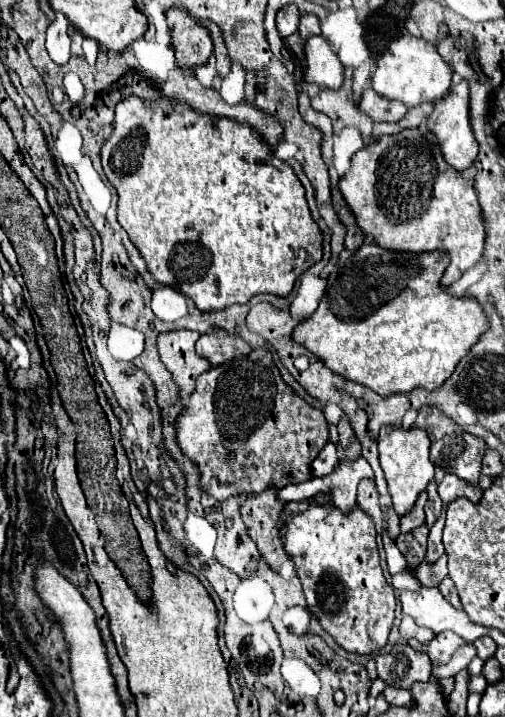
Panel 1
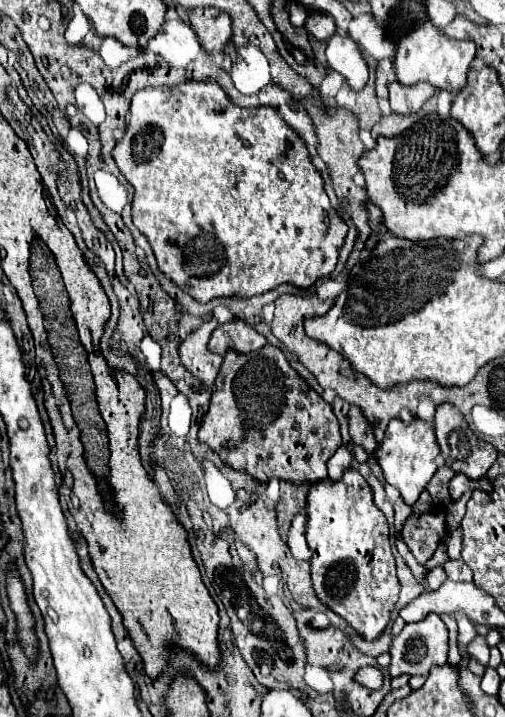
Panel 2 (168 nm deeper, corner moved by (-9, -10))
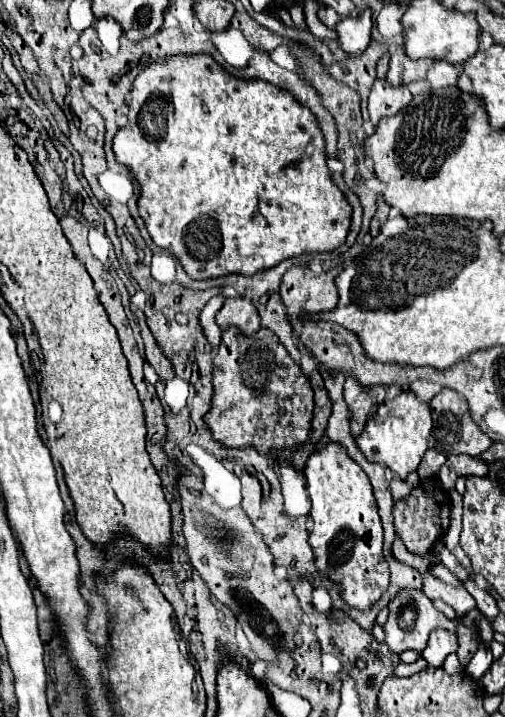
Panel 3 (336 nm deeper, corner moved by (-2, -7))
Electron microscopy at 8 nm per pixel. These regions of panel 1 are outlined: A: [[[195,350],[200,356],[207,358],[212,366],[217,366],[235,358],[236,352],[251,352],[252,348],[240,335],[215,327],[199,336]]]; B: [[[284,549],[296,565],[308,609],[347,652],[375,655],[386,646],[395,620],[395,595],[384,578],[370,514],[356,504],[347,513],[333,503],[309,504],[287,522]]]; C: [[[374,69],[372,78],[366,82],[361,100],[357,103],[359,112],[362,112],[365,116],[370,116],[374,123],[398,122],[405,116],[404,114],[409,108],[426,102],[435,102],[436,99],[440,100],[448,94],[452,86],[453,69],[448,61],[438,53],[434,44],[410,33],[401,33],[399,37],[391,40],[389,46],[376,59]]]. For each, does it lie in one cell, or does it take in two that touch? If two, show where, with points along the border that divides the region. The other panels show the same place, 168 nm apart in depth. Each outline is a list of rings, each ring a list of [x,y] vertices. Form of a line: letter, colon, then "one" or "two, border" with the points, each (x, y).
A: one
B: one
C: two, border (371, 79), (372, 86), (376, 91), (389, 98), (398, 99), (409, 107)

